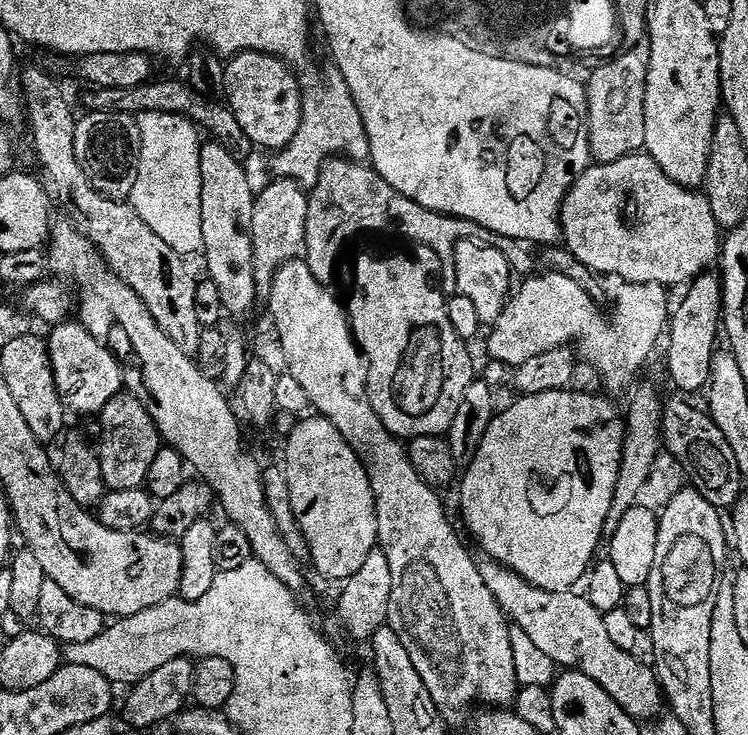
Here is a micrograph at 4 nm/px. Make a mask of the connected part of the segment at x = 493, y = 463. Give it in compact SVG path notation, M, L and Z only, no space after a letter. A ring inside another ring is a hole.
M543 392L537 396L521 395L505 412L497 411L493 415L490 426L482 438L482 446L478 446L476 457L467 465L464 485L460 488L460 512L464 515L464 524L472 531L472 536L485 548L487 555L499 564L506 564L511 572L517 572L523 580L530 582L536 588L551 592L567 592L577 587L576 583L585 579L592 560L592 544L600 540L600 523L608 520L604 513L606 500L612 495L613 486L608 477L608 456L604 454L619 454L624 451L620 444L620 428L626 422L625 417L604 396L591 396L588 392ZM584 452L604 452L602 456L588 456Z

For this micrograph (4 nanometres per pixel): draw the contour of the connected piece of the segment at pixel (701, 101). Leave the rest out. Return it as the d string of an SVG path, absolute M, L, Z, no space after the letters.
M701 20L694 24L694 28L688 22L686 34L660 30L658 26L646 28L646 47L649 54L646 94L643 100L643 113L646 116L644 148L647 155L658 162L659 168L672 181L693 190L699 189L706 180L714 129L723 99L720 88L720 53L714 50L718 40L706 28Z

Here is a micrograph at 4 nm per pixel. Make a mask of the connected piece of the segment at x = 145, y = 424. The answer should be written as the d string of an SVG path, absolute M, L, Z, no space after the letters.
M128 390L120 391L116 397L110 398L110 402L106 402L104 410L98 416L98 420L100 420L98 455L101 464L101 478L104 480L104 486L108 492L144 488L148 482L150 466L154 463L154 458L158 458L162 447L160 431L157 430L155 420L148 413L145 401L143 399L140 401L138 397L131 396L128 392Z

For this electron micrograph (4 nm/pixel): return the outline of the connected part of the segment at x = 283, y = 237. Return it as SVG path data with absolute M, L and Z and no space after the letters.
M278 178L255 197L249 232L254 250L257 297L266 300L272 293L277 270L289 261L299 259L304 252L306 220L309 217L307 191L296 180Z

